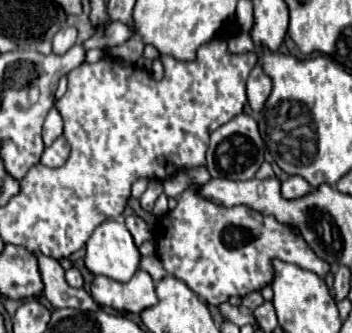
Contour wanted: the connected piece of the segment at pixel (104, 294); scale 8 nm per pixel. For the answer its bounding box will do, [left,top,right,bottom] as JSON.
[90,269,158,313]

